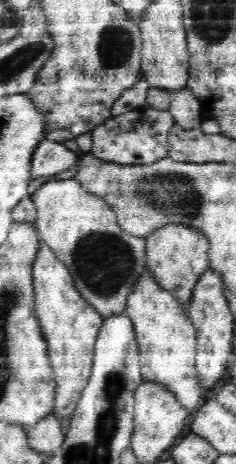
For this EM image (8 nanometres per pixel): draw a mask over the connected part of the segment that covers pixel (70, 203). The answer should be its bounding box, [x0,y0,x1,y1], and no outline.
[30,179,147,319]

